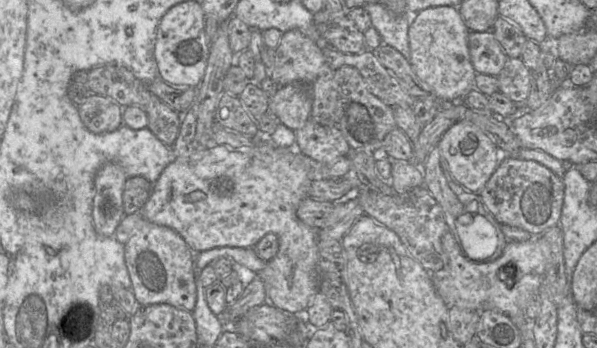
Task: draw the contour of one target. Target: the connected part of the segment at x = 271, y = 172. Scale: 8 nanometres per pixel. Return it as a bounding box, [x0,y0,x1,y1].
[114,144,352,314]

